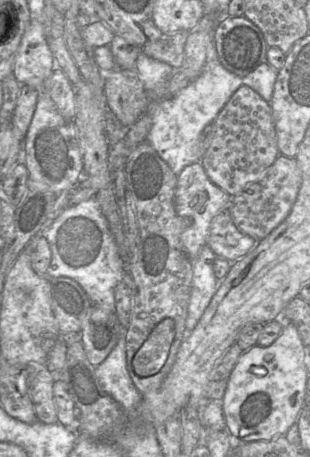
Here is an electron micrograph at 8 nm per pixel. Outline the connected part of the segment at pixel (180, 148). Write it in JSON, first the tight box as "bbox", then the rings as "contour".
{"bbox":[135,40,279,176],"contour":[[[213,40],[207,46],[206,61],[200,75],[173,97],[165,98],[166,85],[175,71],[169,64],[140,53],[135,70],[151,97],[147,112],[150,114],[152,125],[147,141],[177,176],[186,166],[200,162],[203,157],[200,151],[202,131],[215,121],[238,88],[248,86],[270,103],[279,71],[265,61],[248,75],[238,76],[221,64]]]}

